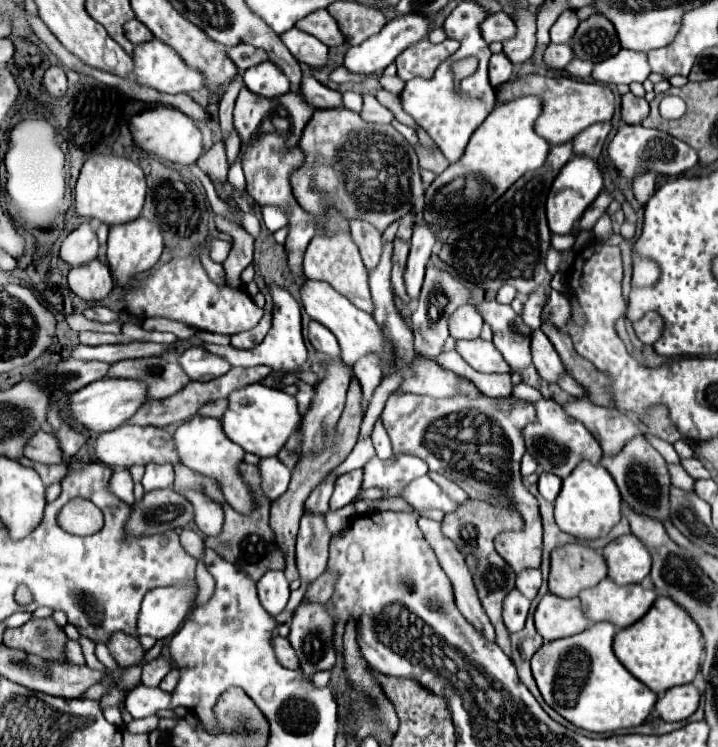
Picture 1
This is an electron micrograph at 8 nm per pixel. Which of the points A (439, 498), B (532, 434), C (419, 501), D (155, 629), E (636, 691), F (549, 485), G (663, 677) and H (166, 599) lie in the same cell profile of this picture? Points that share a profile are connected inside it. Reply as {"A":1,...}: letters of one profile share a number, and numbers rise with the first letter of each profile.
{"A":1,"B":2,"C":1,"D":3,"E":4,"F":5,"G":6,"H":3}

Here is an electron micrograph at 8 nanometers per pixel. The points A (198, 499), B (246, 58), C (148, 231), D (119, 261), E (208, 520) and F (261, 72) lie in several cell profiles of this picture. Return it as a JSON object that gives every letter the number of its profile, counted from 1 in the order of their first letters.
{"A":1,"B":2,"C":3,"D":3,"E":1,"F":4}

